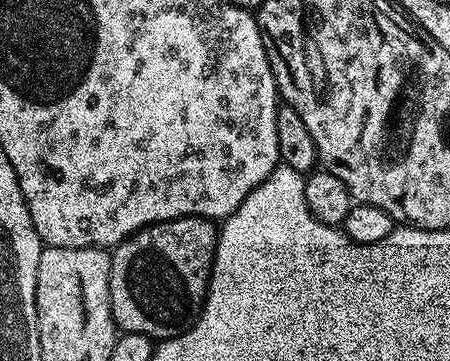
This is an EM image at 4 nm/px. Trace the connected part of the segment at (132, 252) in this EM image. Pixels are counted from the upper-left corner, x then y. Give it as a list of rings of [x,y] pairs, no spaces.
[[[182,216],[176,220],[140,228],[126,240],[116,244],[111,252],[109,274],[111,317],[115,319],[116,329],[120,333],[145,334],[155,342],[180,336],[187,331],[203,309],[218,241],[219,228],[216,221],[207,220],[204,216]]]

